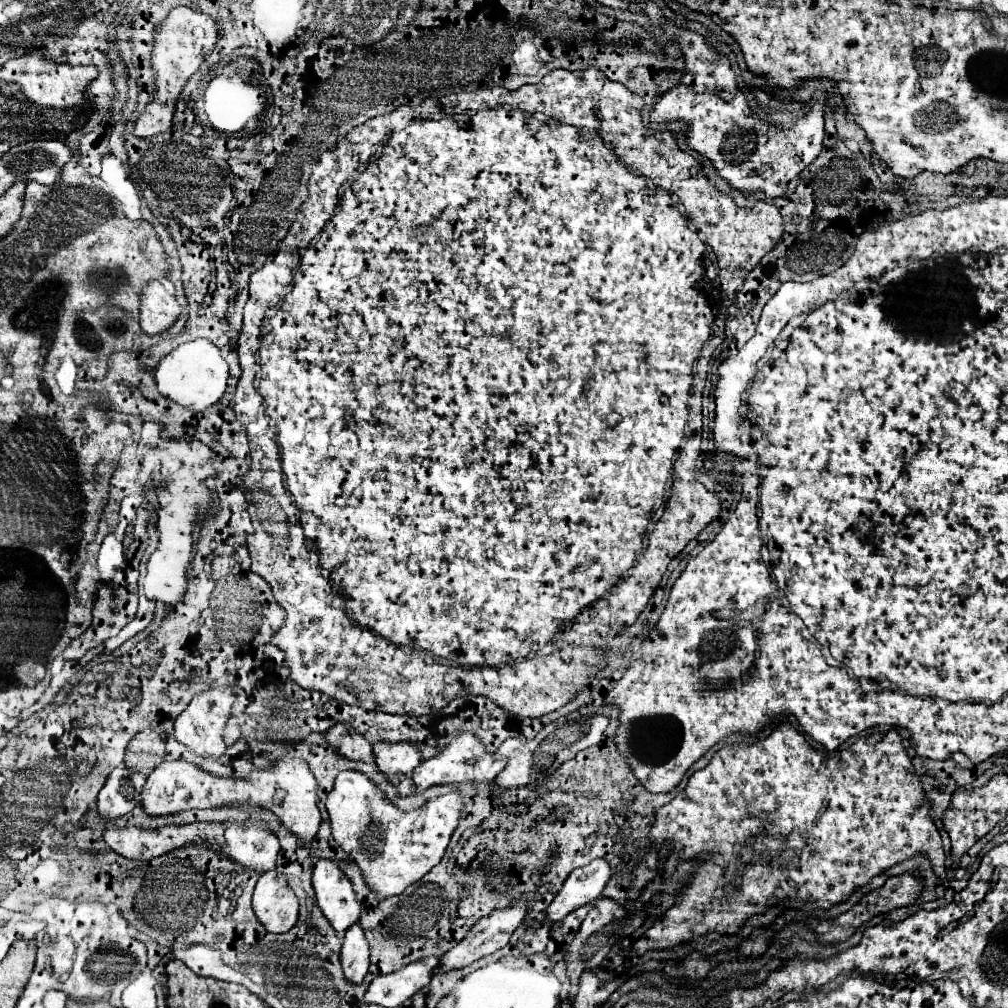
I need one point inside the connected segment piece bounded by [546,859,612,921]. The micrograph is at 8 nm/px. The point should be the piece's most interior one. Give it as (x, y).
(584, 885)

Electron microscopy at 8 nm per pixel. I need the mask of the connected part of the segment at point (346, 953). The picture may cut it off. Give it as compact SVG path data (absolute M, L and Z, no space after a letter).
M360 923L352 925L346 931L342 941L342 951L340 951L340 963L348 983L360 985L364 981L370 967L370 949Z

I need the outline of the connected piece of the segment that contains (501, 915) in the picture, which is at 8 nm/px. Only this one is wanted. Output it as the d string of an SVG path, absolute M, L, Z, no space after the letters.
M524 895L520 901L512 903L510 909L494 911L490 917L480 919L454 949L450 949L448 953L444 953L440 957L440 969L436 973L446 973L446 971L452 971L452 969L462 969L462 967L466 967L466 965L470 965L470 963L486 957L486 955L492 955L494 951L502 949L504 945L508 945L512 933L520 927L522 919L526 917L526 909L528 909L528 901L526 901L526 895Z

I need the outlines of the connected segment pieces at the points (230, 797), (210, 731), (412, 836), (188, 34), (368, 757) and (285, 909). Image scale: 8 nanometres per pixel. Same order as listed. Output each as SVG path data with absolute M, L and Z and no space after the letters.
M286 753L274 767L256 771L248 779L222 779L212 777L206 771L198 769L186 761L164 761L158 765L146 779L146 787L142 789L142 809L150 817L170 817L190 809L216 809L226 805L252 805L262 807L278 815L280 823L296 835L300 841L310 843L316 837L320 827L320 811L318 811L318 795L316 795L316 779L306 761Z
M222 687L222 689L210 689L206 693L194 695L190 705L184 709L184 713L174 721L174 737L182 745L186 745L192 753L202 755L202 757L220 757L226 751L226 743L222 739L226 721L230 717L230 707L234 703L236 695L232 687Z
M342 771L334 789L328 793L326 809L330 815L332 837L340 837L340 847L360 867L370 891L378 897L400 895L408 885L420 881L440 863L450 835L458 827L462 797L454 791L428 801L420 809L400 811L384 799L382 791L358 771Z
M176 7L170 11L170 15L162 21L160 27L154 31L154 51L152 51L152 67L156 73L156 95L154 101L146 107L146 111L140 115L140 119L134 125L136 137L152 137L158 133L166 133L172 127L172 117L176 111L176 101L188 83L188 79L200 69L204 59L214 51L216 41L220 35L218 21L210 15L204 15L200 11L188 9L188 7Z
M342 723L334 725L332 729L328 729L326 741L344 759L364 761L364 763L372 763L374 761L372 745L362 735L358 735L356 731L352 731L350 727L346 727Z
M278 871L260 875L252 897L252 909L270 933L288 933L298 919L298 899L288 887L286 877Z

